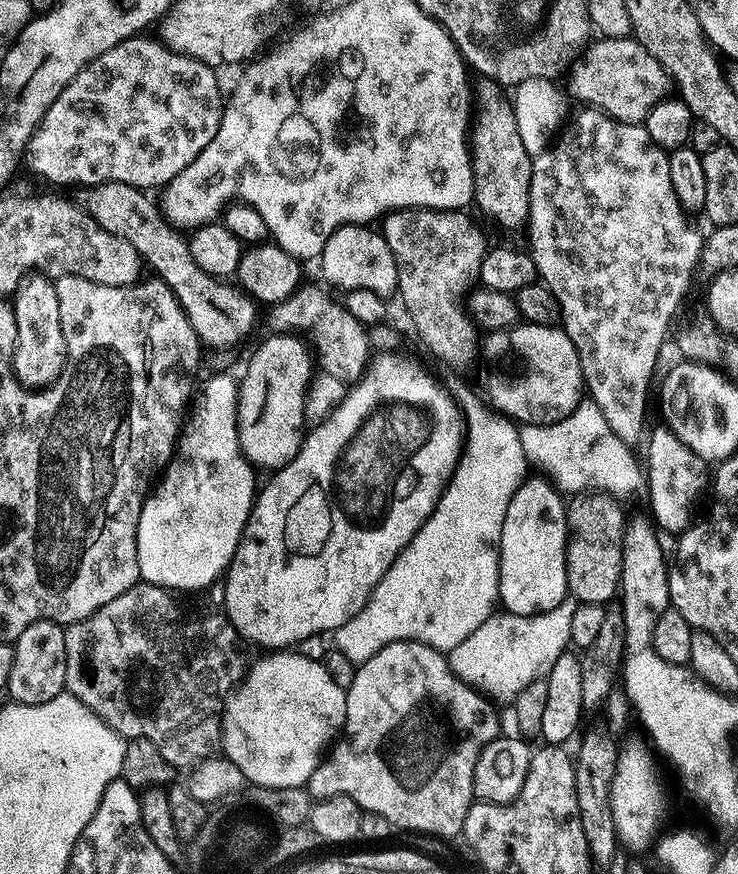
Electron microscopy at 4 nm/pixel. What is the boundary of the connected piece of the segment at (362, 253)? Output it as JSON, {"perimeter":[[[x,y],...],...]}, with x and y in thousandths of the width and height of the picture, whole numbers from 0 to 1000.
{"perimeter":[[[470,256],[453,263],[434,287],[434,311],[463,332],[495,330],[519,341],[535,340],[539,334],[539,314],[534,291],[528,291],[528,281],[523,281],[519,269],[514,264],[503,265],[504,263],[491,256]]]}

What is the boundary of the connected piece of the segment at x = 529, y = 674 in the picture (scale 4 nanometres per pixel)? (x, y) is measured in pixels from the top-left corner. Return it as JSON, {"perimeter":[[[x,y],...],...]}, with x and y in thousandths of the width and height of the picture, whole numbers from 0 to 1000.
{"perimeter":[[[768,682],[734,704],[669,700],[636,730],[606,747],[612,770],[652,795],[676,807],[695,804],[718,780],[738,777],[760,748],[771,740],[774,708],[785,688]]]}

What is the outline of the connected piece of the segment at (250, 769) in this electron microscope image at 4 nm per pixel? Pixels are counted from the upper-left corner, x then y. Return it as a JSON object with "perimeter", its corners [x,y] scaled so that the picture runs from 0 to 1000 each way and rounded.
{"perimeter":[[[374,744],[367,748],[358,748],[358,752],[348,757],[347,761],[337,763],[331,770],[329,778],[318,784],[317,791],[304,803],[304,817],[301,820],[301,844],[328,844],[328,849],[320,849],[322,854],[328,851],[328,865],[331,870],[322,870],[322,881],[328,881],[332,894],[337,898],[350,900],[404,900],[412,902],[416,898],[420,886],[425,886],[425,881],[434,875],[436,866],[440,864],[442,857],[462,841],[466,823],[469,822],[469,787],[463,781],[459,783],[453,775],[444,770],[443,759],[432,755],[421,755],[412,752],[402,744]]]}

